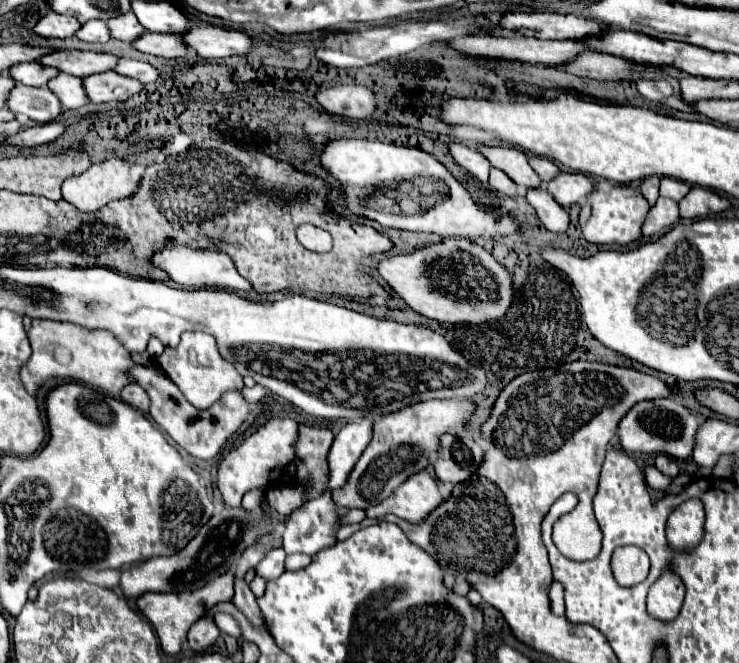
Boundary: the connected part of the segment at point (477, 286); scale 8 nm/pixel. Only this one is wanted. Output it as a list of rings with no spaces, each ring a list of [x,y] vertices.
[[[442,240],[412,254],[396,254],[378,262],[380,278],[414,312],[450,324],[486,324],[504,318],[512,306],[510,272],[482,246],[470,240]]]

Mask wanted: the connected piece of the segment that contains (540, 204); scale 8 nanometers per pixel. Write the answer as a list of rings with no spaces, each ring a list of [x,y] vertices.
[[[538,188],[538,190],[528,190],[526,192],[526,198],[528,202],[532,204],[532,208],[536,210],[540,222],[544,224],[544,228],[548,232],[556,232],[556,234],[564,234],[570,226],[570,220],[568,220],[568,212],[544,190],[544,188]]]

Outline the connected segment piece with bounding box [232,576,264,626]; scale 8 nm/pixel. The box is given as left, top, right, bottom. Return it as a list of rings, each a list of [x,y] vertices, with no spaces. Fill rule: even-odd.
[[[234,576],[234,600],[232,602],[248,616],[248,620],[254,626],[264,626],[262,612],[260,612],[260,608],[256,604],[256,596],[252,594],[250,586],[242,578],[236,578],[236,576]]]

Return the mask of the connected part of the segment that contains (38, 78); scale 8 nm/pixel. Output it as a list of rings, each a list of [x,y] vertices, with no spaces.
[[[22,62],[8,68],[8,76],[24,86],[44,86],[52,76],[56,76],[56,68],[42,66],[36,62]]]

